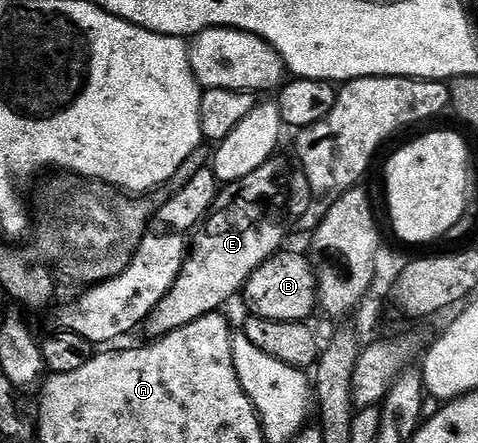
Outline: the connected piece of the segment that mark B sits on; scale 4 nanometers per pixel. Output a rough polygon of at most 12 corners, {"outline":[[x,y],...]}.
{"outline":[[275,253],[247,279],[253,316],[306,321],[316,309],[311,262]]}

